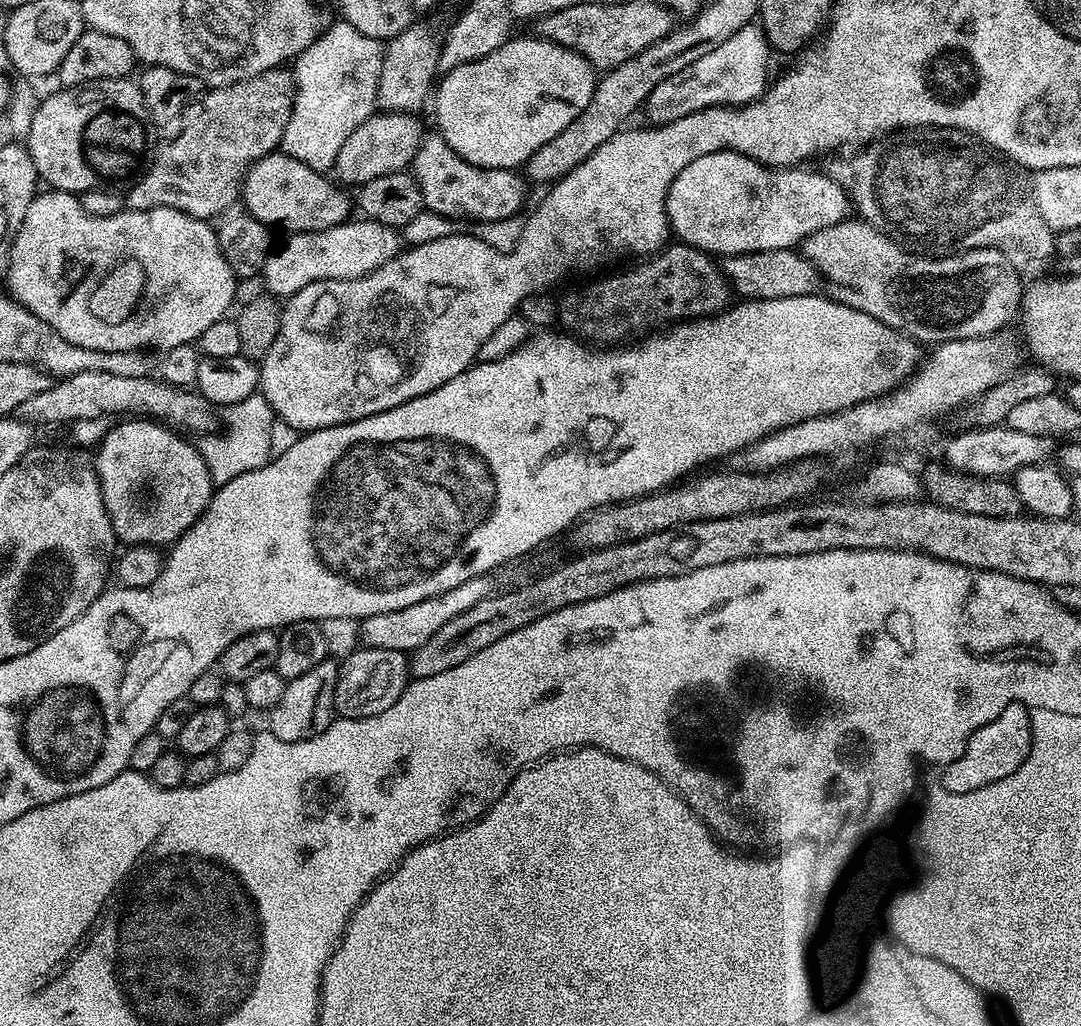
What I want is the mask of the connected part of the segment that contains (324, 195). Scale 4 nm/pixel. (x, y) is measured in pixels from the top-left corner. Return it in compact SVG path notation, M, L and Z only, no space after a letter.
M277 150L271 156L263 157L258 166L249 169L242 185L242 204L248 207L245 209L254 219L260 220L266 225L275 226L277 229L279 229L278 227L285 228L285 233L288 234L330 230L334 226L345 223L353 215L351 212L352 208L354 212L354 200L353 197L351 200L344 193L347 191L343 187L337 186L331 179L328 181L328 178L327 175L317 174L314 170L310 170L310 166L285 156L283 151Z

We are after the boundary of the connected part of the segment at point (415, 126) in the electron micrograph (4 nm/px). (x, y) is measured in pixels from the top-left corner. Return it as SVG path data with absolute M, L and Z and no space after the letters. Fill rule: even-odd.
M373 114L362 122L362 126L358 126L354 134L350 134L350 138L346 138L346 142L342 142L342 150L338 150L334 165L335 179L344 186L362 186L391 172L405 171L411 165L421 139L422 131L420 132L420 124L415 117Z

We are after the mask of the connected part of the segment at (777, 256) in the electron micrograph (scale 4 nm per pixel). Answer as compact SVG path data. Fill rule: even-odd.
M787 248L772 252L746 252L725 255L722 262L722 276L737 297L750 300L777 300L791 296L810 296L822 284L822 277L803 255Z

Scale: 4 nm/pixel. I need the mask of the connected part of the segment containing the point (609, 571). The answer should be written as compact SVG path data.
M731 516L722 519L699 520L699 522L689 525L687 530L666 529L662 532L638 537L637 540L626 539L611 545L609 548L599 548L594 552L577 555L577 560L562 565L561 568L556 569L545 580L540 580L537 584L530 584L526 588L518 588L514 592L506 592L498 597L490 594L472 609L468 609L464 613L458 614L452 621L446 622L428 641L423 642L422 646L411 651L408 656L409 677L412 680L434 678L434 674L442 674L445 670L450 670L453 666L466 662L466 658L478 654L478 650L486 650L486 646L498 642L498 638L526 626L546 615L547 612L553 612L555 608L564 608L567 604L581 604L586 600L600 598L608 592L625 588L628 584L638 584L642 580L657 580L658 578L676 576L685 571L705 568L710 564L724 564L734 558L731 551L726 550L726 553L714 556L711 556L711 552L719 550L720 539L726 536L726 530L731 529L732 522L733 517Z

